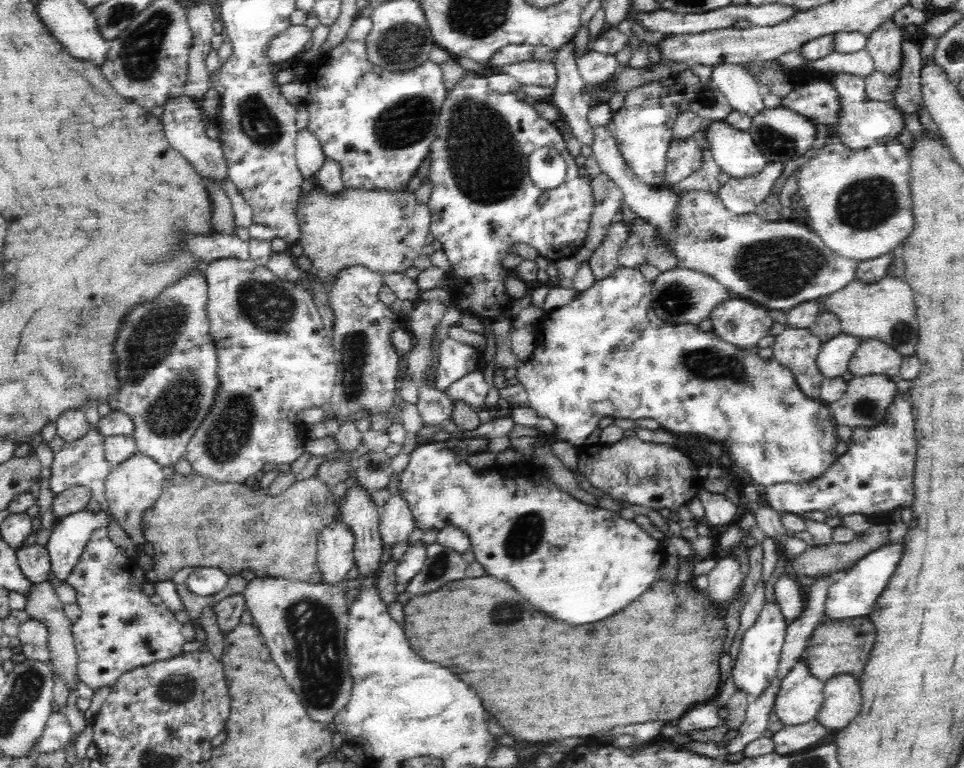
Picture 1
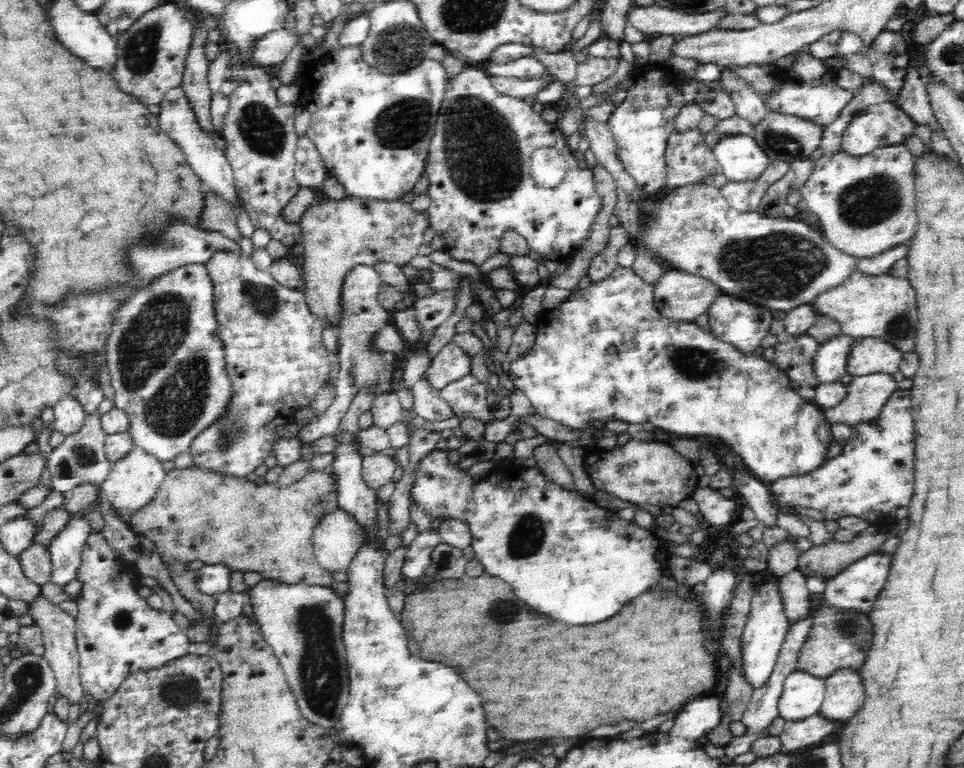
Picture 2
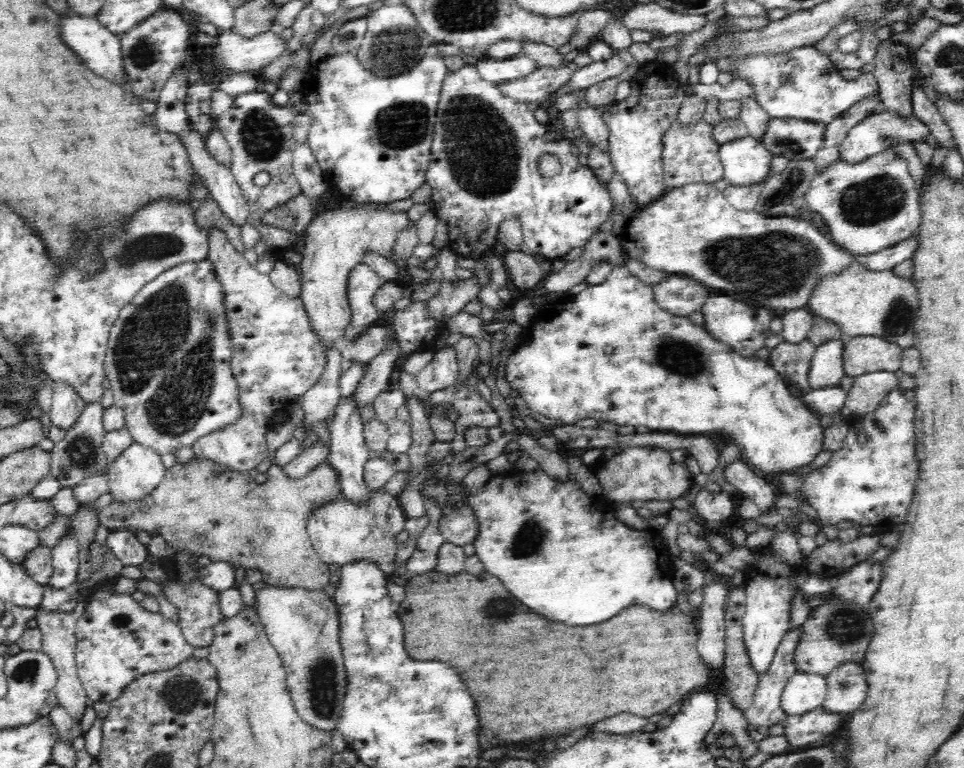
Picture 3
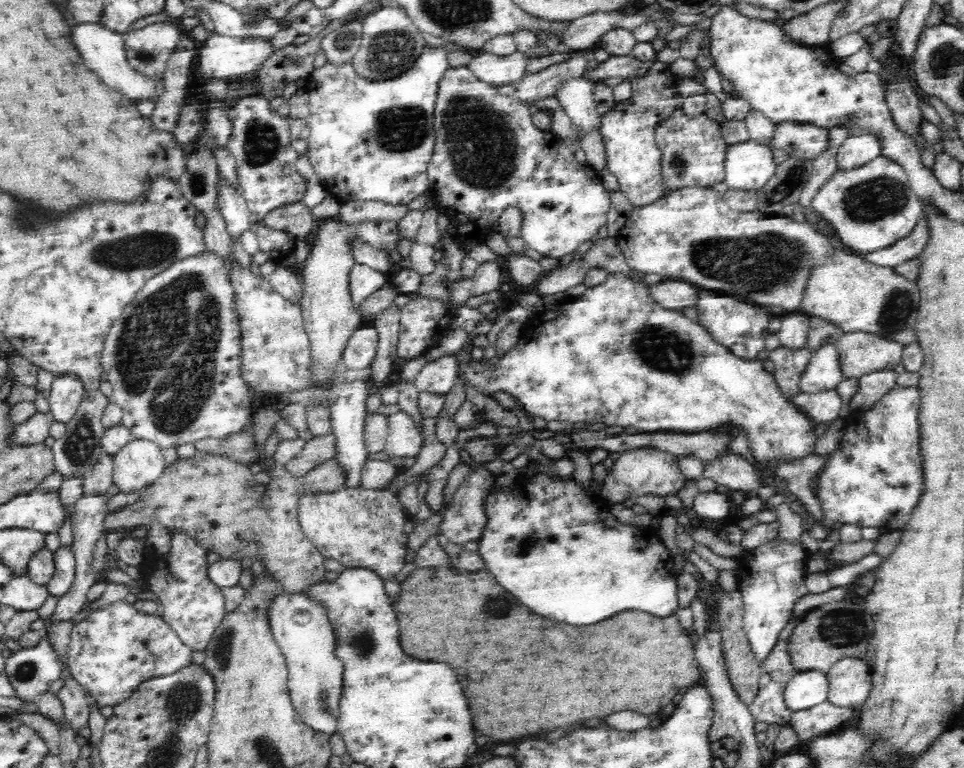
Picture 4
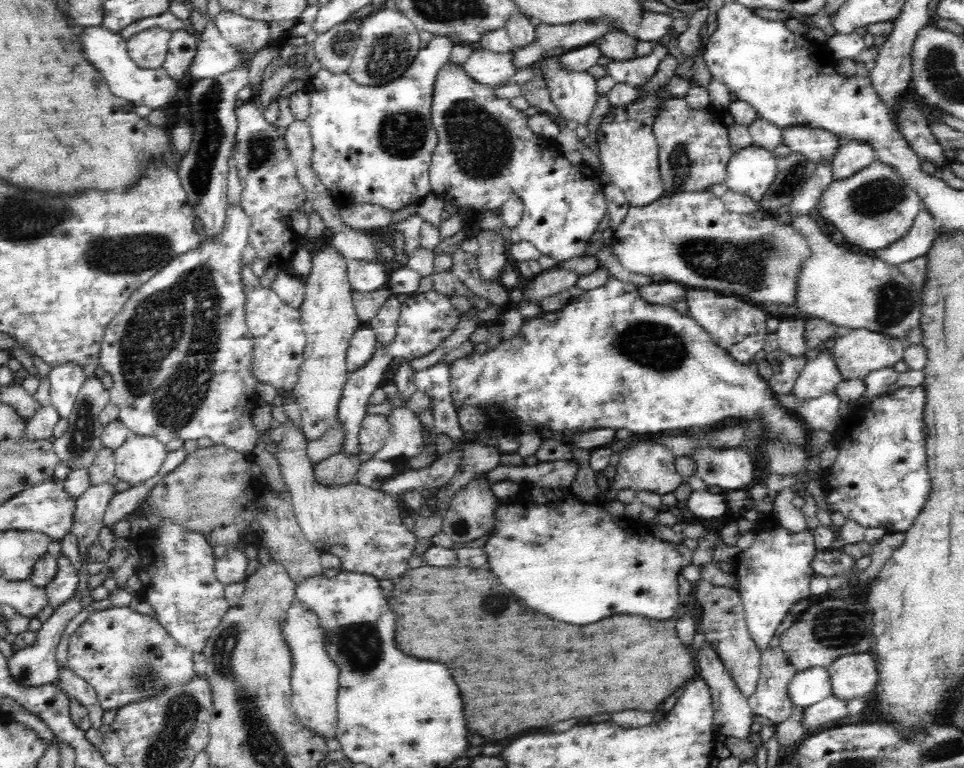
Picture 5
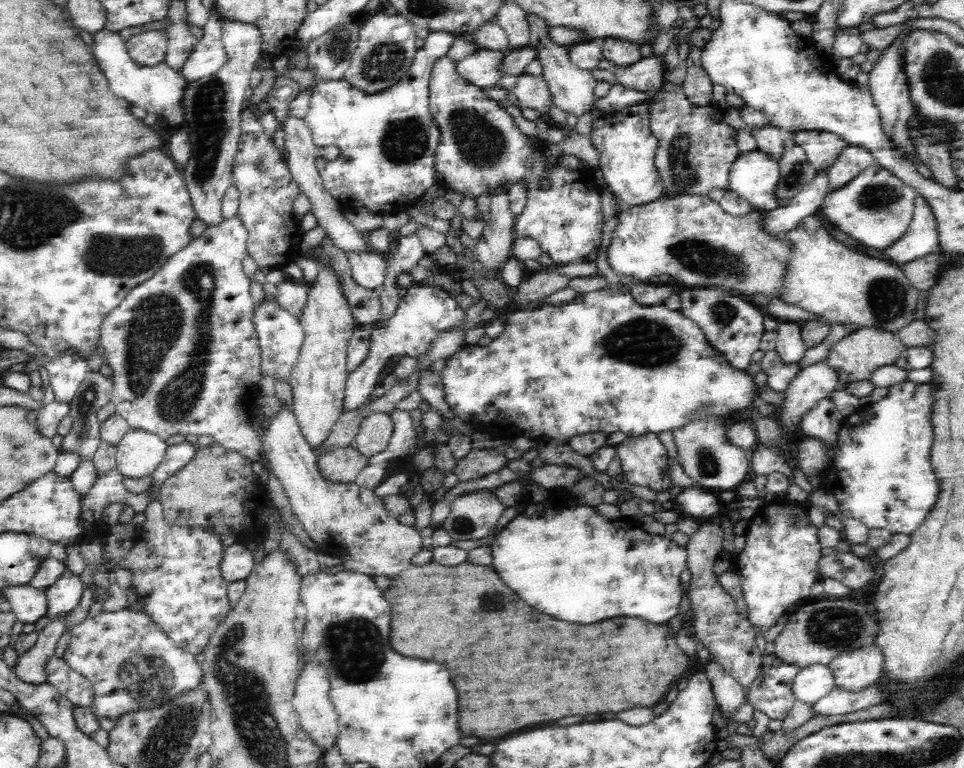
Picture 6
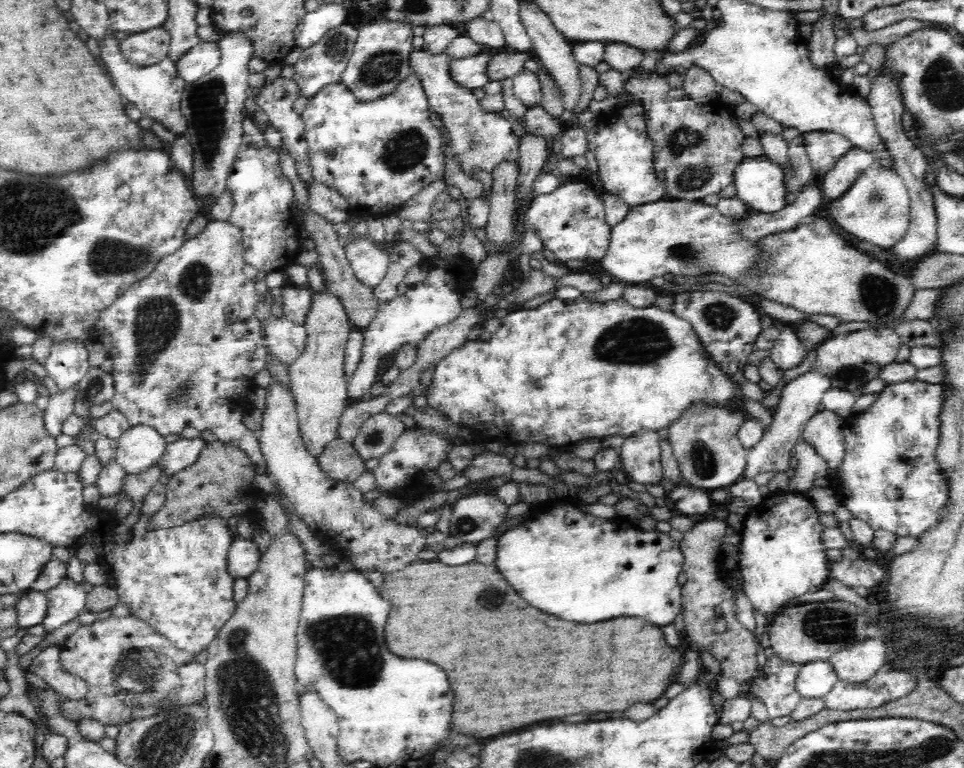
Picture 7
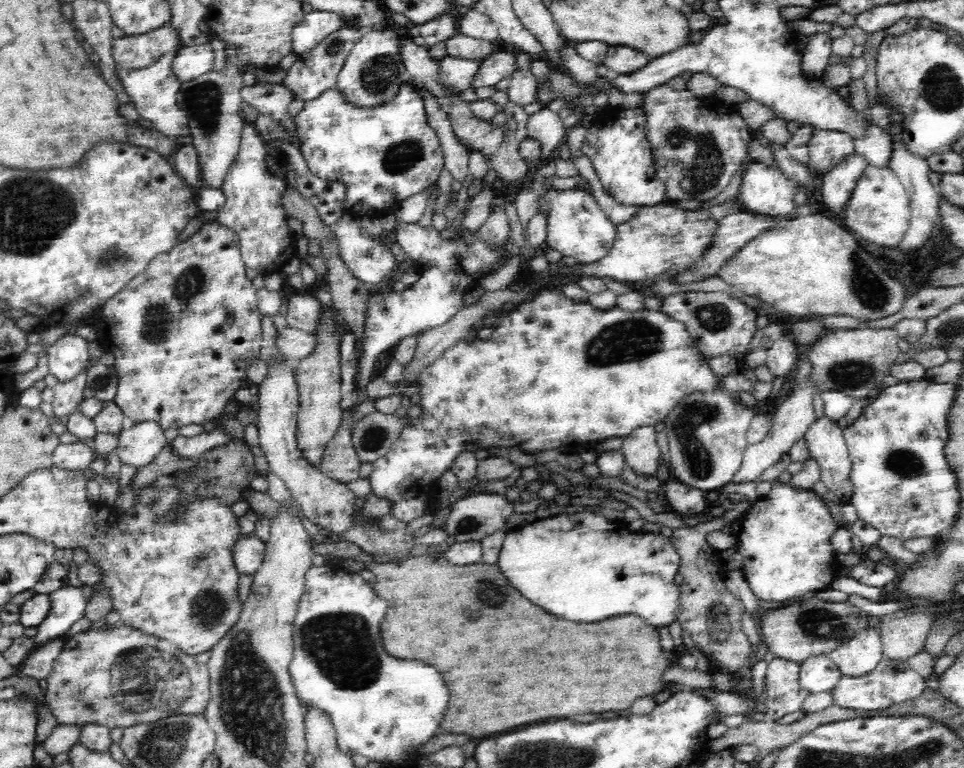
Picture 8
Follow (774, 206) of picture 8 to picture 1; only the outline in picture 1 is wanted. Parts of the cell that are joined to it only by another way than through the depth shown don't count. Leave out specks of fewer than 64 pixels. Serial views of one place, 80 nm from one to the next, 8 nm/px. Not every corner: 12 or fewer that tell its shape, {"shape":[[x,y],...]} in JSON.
{"shape":[[712,121],[704,140],[731,179],[768,164],[749,132]]}

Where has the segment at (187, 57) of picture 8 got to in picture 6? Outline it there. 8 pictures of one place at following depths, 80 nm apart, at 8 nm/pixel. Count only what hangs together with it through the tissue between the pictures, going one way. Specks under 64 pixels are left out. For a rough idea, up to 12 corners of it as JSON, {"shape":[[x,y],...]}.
{"shape":[[210,9],[204,35],[182,64],[190,83],[218,72],[228,60],[221,21]]}

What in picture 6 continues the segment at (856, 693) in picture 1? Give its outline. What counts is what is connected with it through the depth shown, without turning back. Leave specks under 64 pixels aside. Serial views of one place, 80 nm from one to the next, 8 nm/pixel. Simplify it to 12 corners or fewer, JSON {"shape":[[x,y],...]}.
{"shape":[[877,643],[830,662],[835,686],[858,692],[883,676]]}

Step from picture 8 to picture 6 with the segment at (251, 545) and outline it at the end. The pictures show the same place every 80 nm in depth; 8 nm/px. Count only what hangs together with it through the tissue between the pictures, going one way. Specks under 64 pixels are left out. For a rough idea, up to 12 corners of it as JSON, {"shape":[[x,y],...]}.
{"shape":[[244,541],[226,548],[219,562],[223,579],[244,580],[255,567]]}

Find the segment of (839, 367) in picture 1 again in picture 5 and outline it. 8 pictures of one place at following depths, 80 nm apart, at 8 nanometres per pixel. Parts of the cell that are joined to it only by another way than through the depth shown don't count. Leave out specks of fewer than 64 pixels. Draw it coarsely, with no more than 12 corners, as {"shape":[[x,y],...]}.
{"shape":[[824,349],[807,359],[793,385],[808,402],[835,393],[843,378]]}

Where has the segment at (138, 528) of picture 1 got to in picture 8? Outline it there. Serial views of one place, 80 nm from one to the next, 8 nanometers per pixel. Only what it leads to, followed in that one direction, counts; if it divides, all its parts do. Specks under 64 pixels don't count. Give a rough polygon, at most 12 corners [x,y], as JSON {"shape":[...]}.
{"shape":[[154,420],[127,424],[115,448],[122,464],[142,468],[167,445]]}

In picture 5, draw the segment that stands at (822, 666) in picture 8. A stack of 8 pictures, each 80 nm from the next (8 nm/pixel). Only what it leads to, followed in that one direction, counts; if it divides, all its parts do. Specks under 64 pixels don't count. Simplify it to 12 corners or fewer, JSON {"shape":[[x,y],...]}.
{"shape":[[824,668],[798,671],[787,689],[793,706],[806,708],[830,696]]}

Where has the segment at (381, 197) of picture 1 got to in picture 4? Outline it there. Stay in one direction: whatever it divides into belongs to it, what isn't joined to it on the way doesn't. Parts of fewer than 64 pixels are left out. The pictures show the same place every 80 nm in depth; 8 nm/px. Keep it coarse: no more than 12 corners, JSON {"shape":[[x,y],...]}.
{"shape":[[398,221],[315,226],[299,303],[312,355],[306,389],[334,391],[336,366],[363,326],[351,243],[391,256]]}

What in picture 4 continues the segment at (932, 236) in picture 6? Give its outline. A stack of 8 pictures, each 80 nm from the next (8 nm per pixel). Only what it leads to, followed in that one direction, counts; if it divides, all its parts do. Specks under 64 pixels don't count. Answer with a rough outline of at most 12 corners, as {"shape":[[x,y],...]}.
{"shape":[[920,216],[908,236],[889,248],[864,255],[872,265],[895,267],[917,258],[928,244]]}

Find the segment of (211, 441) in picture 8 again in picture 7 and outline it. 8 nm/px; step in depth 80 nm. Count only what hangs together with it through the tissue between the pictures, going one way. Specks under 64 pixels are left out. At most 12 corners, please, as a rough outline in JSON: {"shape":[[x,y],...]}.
{"shape":[[200,437],[167,443],[161,481],[190,466],[207,444]]}

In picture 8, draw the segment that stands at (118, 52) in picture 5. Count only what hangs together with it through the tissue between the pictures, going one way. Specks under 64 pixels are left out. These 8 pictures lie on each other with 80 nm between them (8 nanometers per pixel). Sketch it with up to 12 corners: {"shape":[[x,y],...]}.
{"shape":[[176,50],[154,64],[117,66],[139,115],[171,139],[190,135],[172,73]]}

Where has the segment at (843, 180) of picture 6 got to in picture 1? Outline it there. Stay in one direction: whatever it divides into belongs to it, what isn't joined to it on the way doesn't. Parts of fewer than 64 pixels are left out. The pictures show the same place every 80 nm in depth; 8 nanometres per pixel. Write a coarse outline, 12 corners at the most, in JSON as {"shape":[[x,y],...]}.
{"shape":[[852,73],[832,79],[842,97],[837,120],[849,151],[891,143],[907,129],[891,101],[866,97]]}

